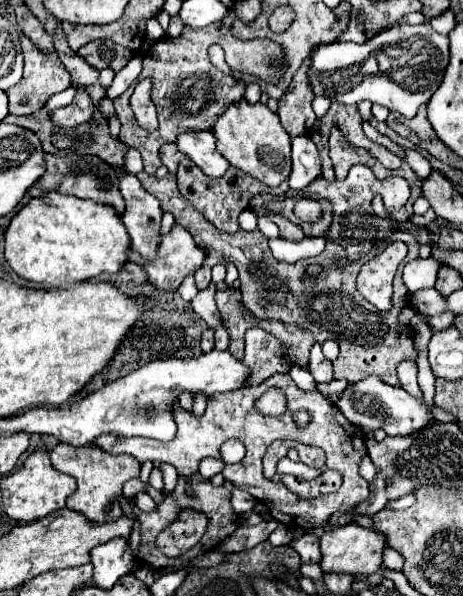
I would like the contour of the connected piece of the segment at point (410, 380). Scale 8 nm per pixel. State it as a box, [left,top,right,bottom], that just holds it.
[397,360,423,400]

